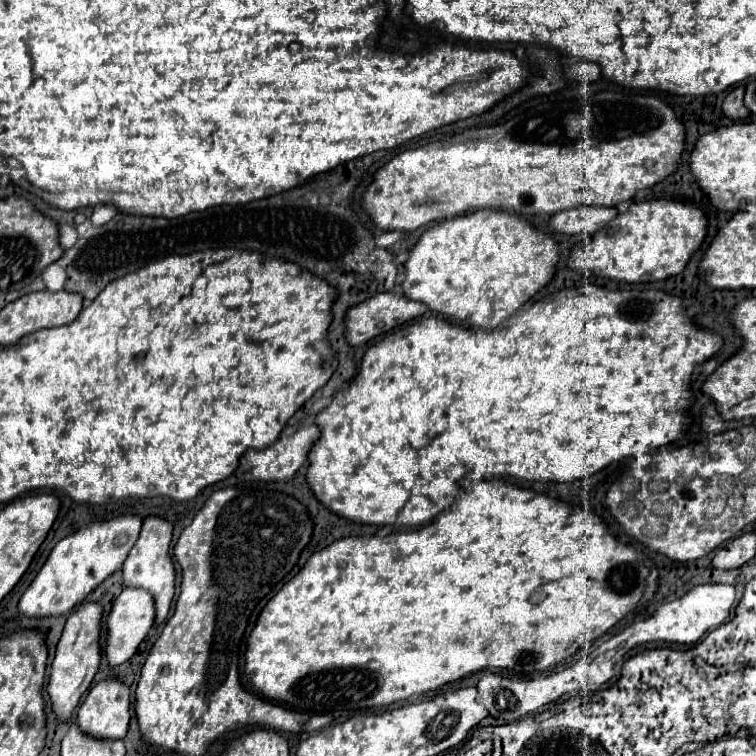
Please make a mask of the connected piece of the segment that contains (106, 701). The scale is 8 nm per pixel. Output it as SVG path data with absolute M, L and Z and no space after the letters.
M105 679L87 693L77 713L77 727L93 739L123 739L129 727L129 707L129 687L117 679Z

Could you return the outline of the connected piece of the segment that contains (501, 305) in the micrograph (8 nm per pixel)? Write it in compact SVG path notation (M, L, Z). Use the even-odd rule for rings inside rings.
M473 211L473 213L467 213L467 215L459 215L459 217L453 217L453 219L445 219L445 221L437 221L431 229L427 229L419 239L417 243L409 249L409 257L407 261L403 263L403 295L413 299L413 301L421 301L425 303L431 311L437 311L437 313L443 313L447 317L451 317L453 321L457 323L467 323L471 321L471 327L481 327L481 329L493 329L497 327L503 319L507 319L511 313L515 313L527 299L531 299L555 273L555 265L559 261L559 245L555 239L551 239L549 235L533 229L533 225L529 221L525 221L523 217L517 217L517 215L511 215L511 213L501 213L501 211Z

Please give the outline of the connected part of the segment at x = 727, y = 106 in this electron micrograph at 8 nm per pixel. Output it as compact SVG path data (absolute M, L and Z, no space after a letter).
M737 85L733 87L733 91L729 91L729 95L723 101L723 113L733 121L747 121L751 117L749 109L745 109L743 105L743 91L745 87Z

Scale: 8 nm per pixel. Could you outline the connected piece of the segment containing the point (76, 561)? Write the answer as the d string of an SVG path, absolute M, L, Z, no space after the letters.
M135 515L117 517L105 523L91 523L77 533L61 539L45 565L23 593L19 601L19 611L27 617L57 617L69 613L77 607L97 585L101 585L109 575L121 569L125 557L129 555L141 529L141 519Z

